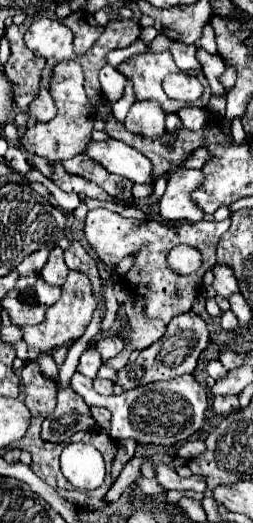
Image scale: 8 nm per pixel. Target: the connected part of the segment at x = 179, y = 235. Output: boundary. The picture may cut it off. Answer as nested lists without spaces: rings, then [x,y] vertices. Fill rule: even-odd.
[[[101,208],[101,210],[89,210],[87,220],[85,220],[85,238],[89,240],[91,248],[99,254],[99,258],[103,258],[103,262],[109,268],[117,268],[123,258],[133,256],[133,268],[123,278],[129,296],[145,302],[143,314],[147,318],[159,318],[165,324],[169,324],[171,318],[191,310],[195,298],[199,296],[199,292],[203,288],[205,272],[209,272],[215,264],[217,242],[223,236],[223,232],[229,228],[229,224],[231,224],[229,218],[223,222],[205,218],[205,220],[193,222],[193,224],[189,224],[189,222],[165,224],[165,222],[157,222],[157,220],[141,222],[141,220],[125,218],[117,212]],[[177,244],[189,244],[189,246],[195,246],[201,250],[201,254],[203,254],[201,270],[197,270],[189,276],[179,276],[167,268],[165,256]]]

